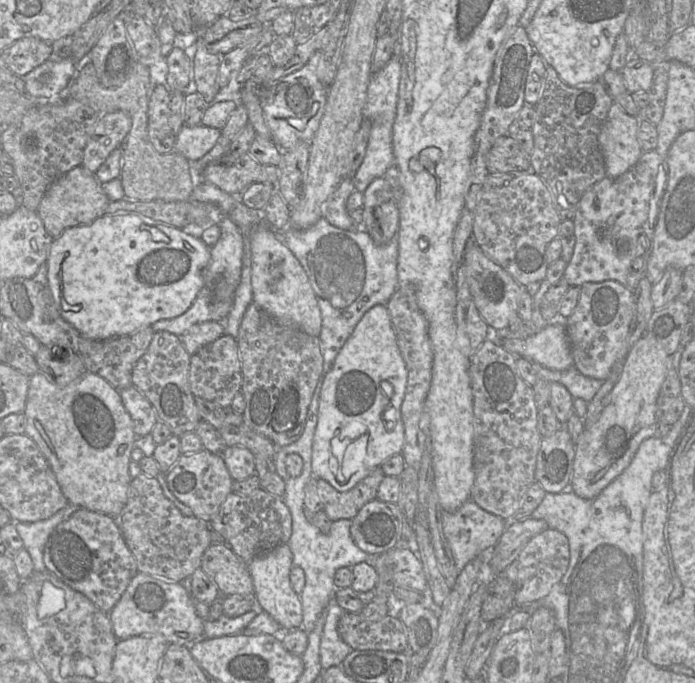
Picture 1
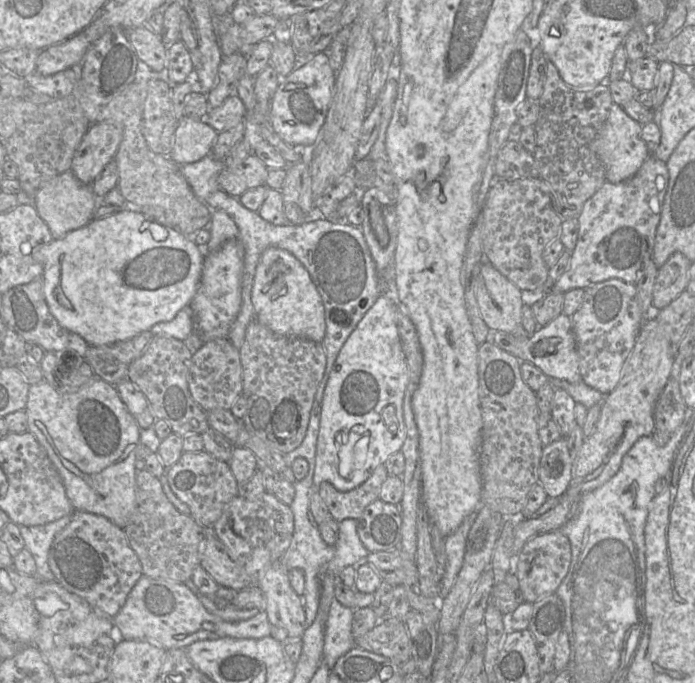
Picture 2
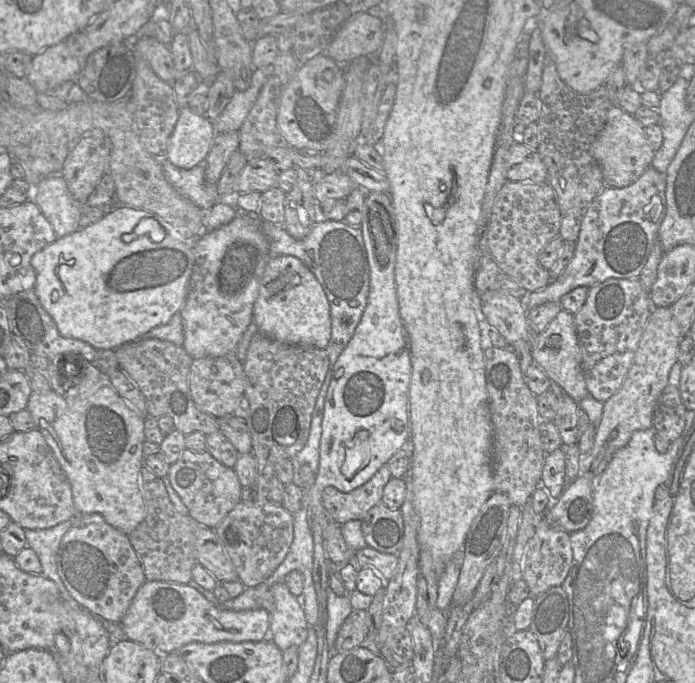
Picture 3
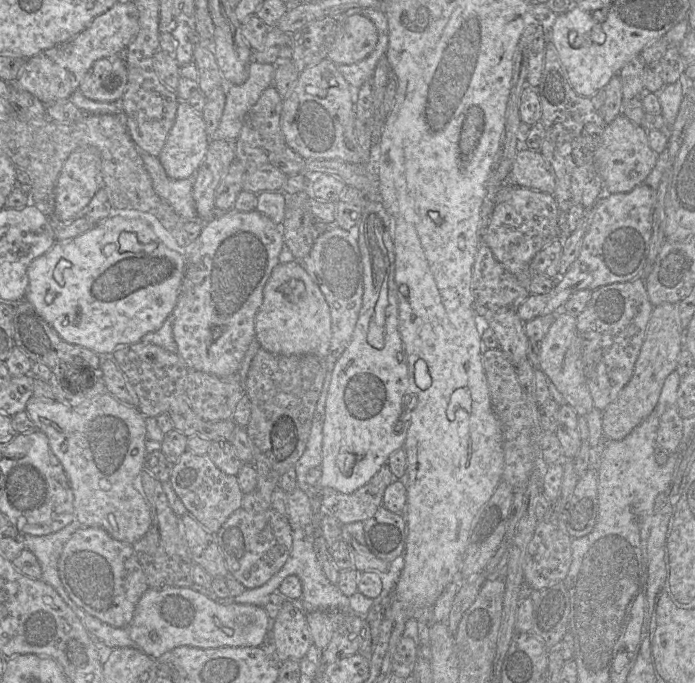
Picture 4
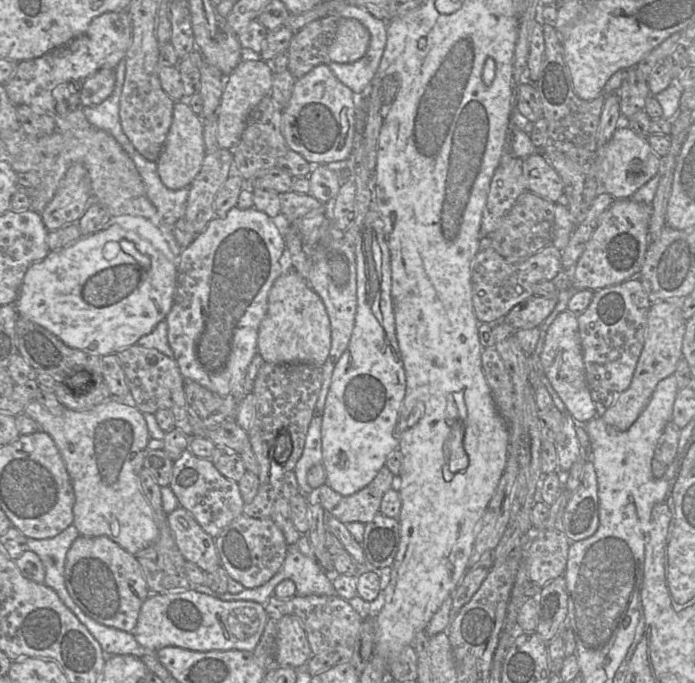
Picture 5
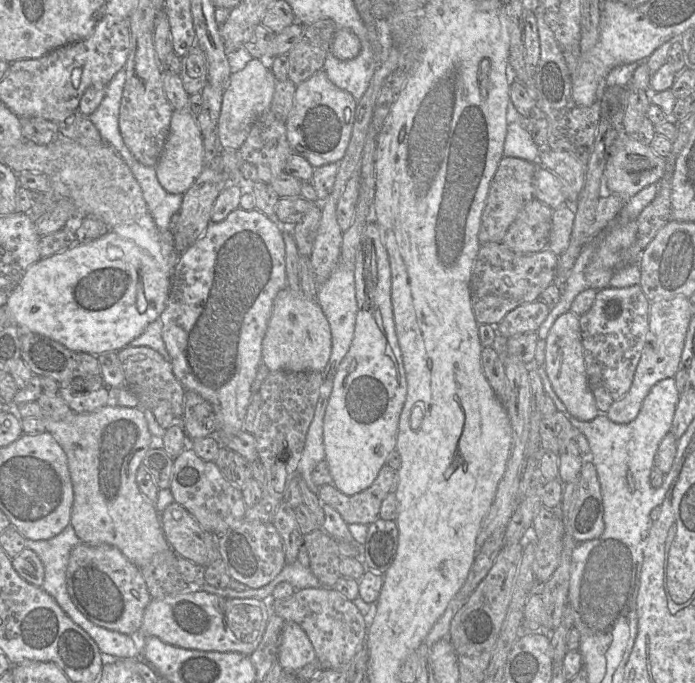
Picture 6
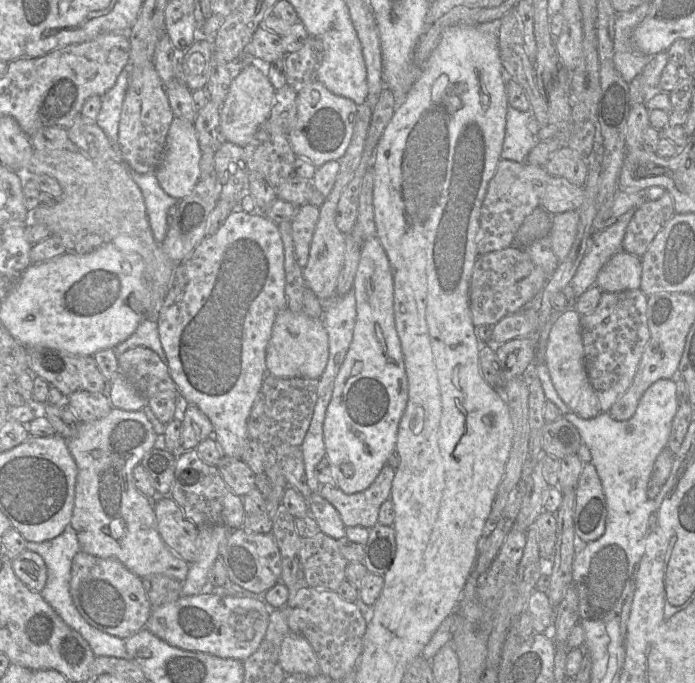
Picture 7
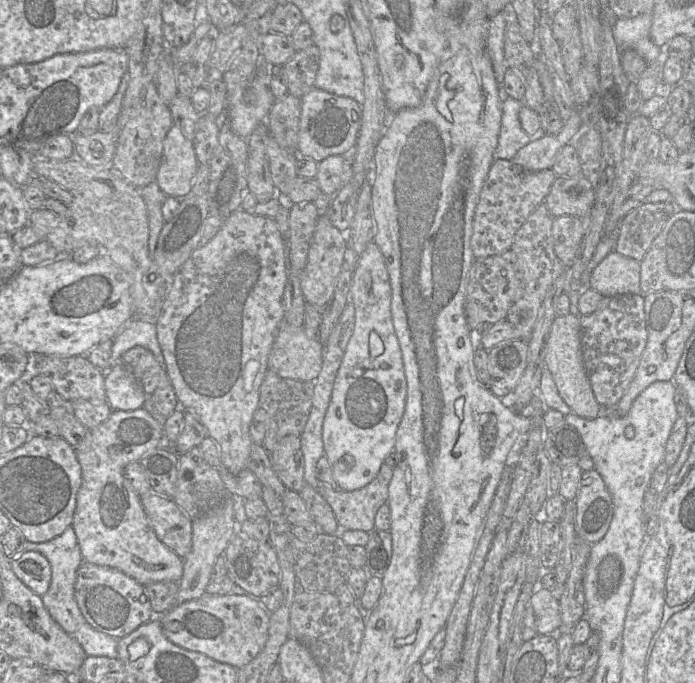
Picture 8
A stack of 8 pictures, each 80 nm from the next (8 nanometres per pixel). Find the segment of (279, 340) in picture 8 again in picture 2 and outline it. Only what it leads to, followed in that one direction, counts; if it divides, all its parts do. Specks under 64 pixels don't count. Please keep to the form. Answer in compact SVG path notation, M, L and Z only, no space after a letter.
M277 247L264 250L256 267L251 301L254 319L273 332L323 341L326 324L321 296L306 268L290 252Z

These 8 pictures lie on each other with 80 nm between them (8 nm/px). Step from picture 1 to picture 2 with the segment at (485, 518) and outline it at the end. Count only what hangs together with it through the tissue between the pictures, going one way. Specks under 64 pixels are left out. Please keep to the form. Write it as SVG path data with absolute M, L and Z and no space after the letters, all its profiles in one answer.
M477 512L467 516L458 529L445 538L446 564L440 580L440 598L444 599L453 587L462 568L469 531Z

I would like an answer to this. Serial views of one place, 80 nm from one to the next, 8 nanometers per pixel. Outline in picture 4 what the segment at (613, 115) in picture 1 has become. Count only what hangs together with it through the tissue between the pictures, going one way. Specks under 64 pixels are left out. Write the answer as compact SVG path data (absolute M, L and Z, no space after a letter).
M618 115L606 124L594 153L596 170L603 181L605 193L627 193L643 184L656 165L658 154L649 146L647 130Z

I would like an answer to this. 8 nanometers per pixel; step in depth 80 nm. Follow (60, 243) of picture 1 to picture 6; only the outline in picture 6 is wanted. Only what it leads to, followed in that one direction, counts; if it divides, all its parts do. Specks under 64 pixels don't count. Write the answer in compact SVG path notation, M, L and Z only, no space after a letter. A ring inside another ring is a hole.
M110 229L99 239L86 244L75 243L33 263L9 295L4 307L20 330L46 336L72 351L99 356L124 349L151 322L159 319L168 299L171 279L172 275L162 271L147 251ZM138 299L146 300L144 313L137 309Z

